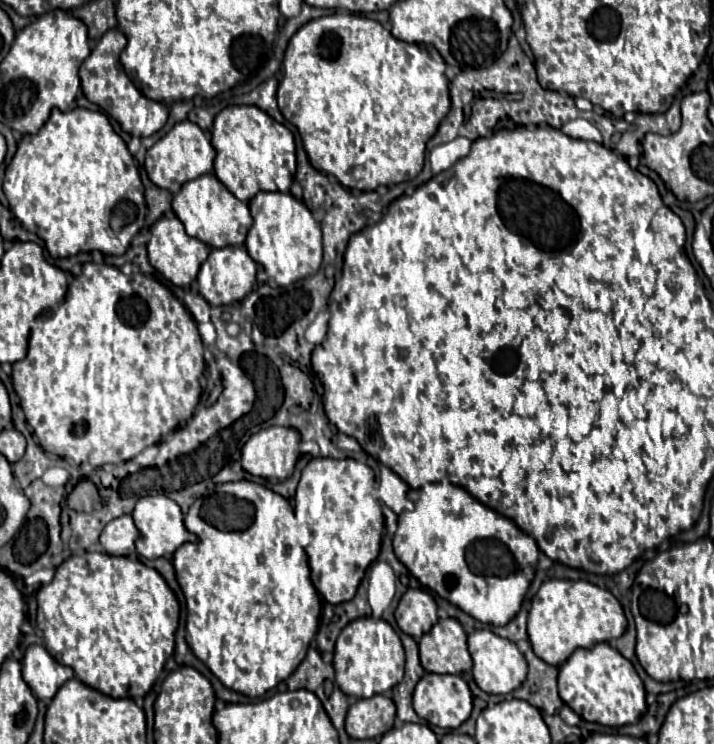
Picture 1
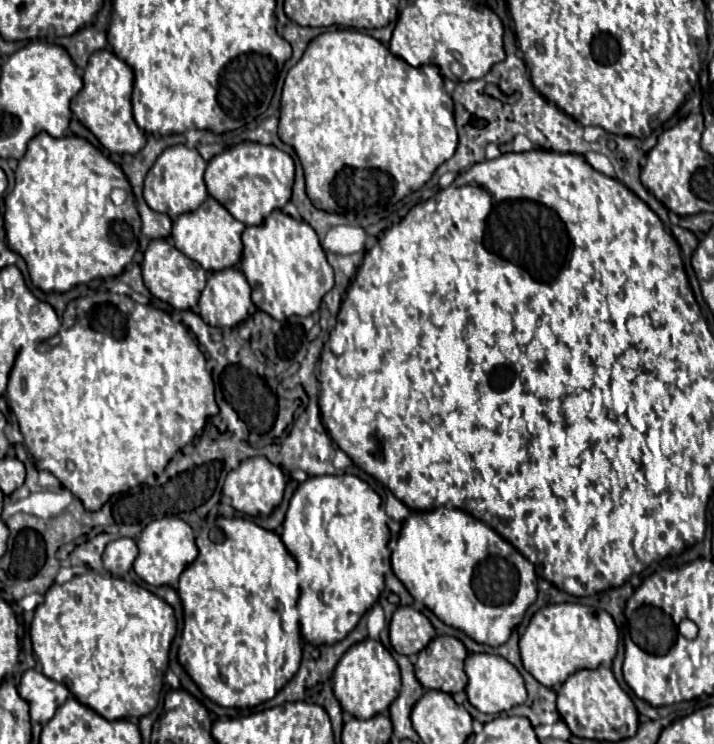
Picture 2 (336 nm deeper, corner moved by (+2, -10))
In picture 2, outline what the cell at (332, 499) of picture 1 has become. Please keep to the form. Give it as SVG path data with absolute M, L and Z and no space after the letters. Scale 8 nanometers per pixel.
M342 474L342 476L312 476L302 482L288 506L282 542L286 544L288 552L292 554L298 546L298 540L288 534L288 520L304 520L302 524L302 540L310 540L310 552L306 560L298 566L300 576L300 598L298 598L298 614L300 614L300 632L306 642L314 646L332 646L344 640L358 624L362 614L378 602L380 592L384 590L385 572L390 562L391 551L388 547L390 518L386 514L381 497L360 478Z

